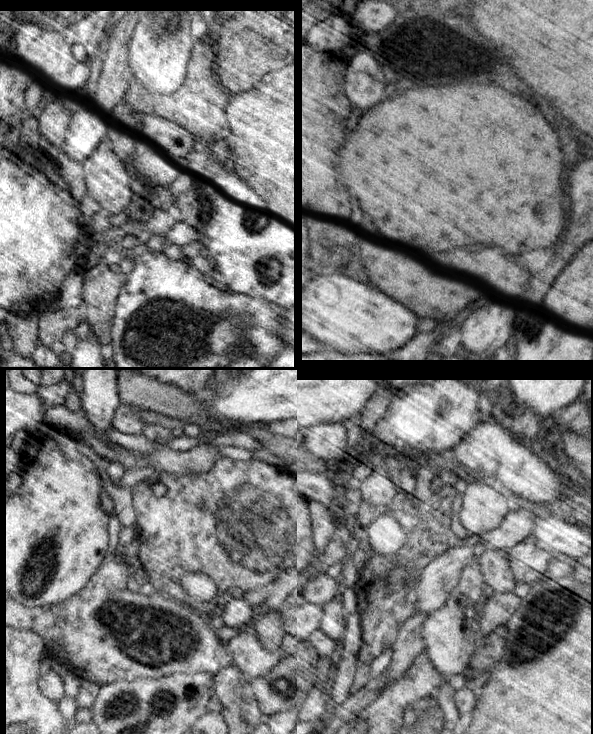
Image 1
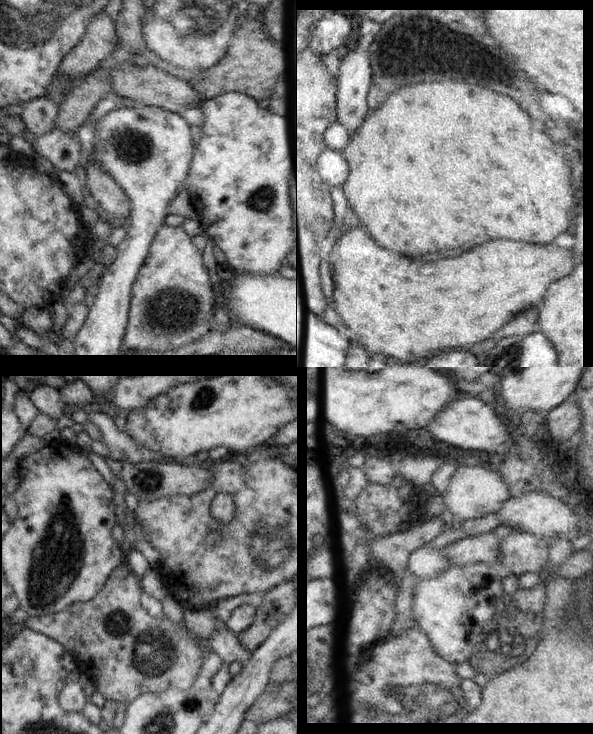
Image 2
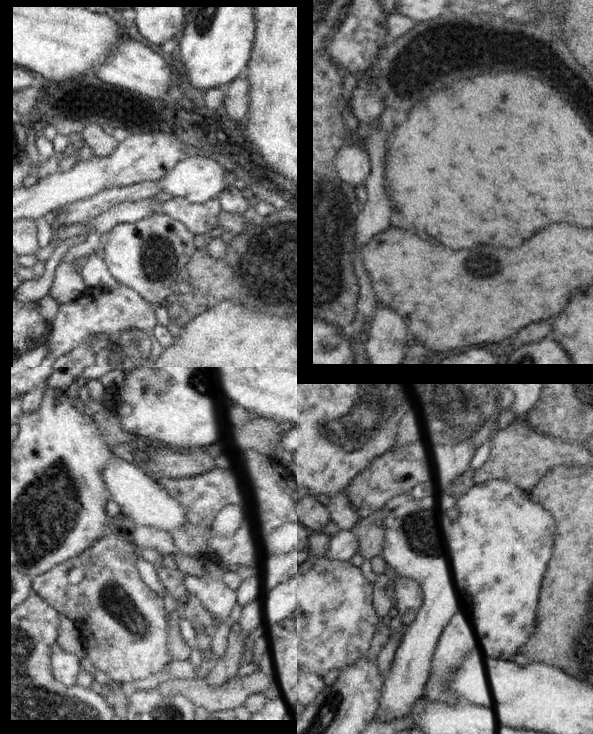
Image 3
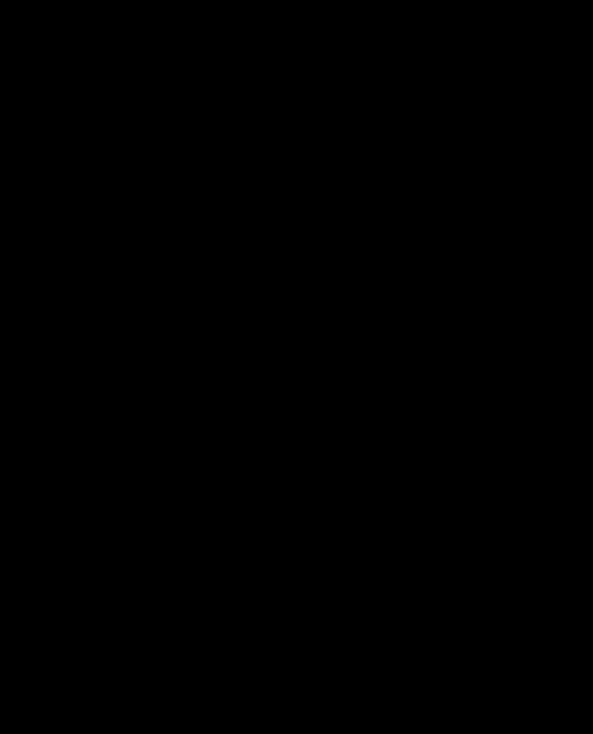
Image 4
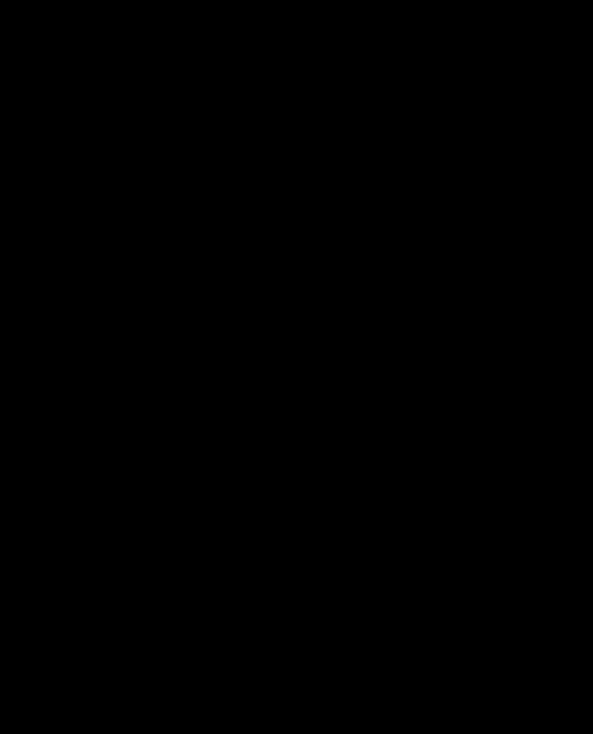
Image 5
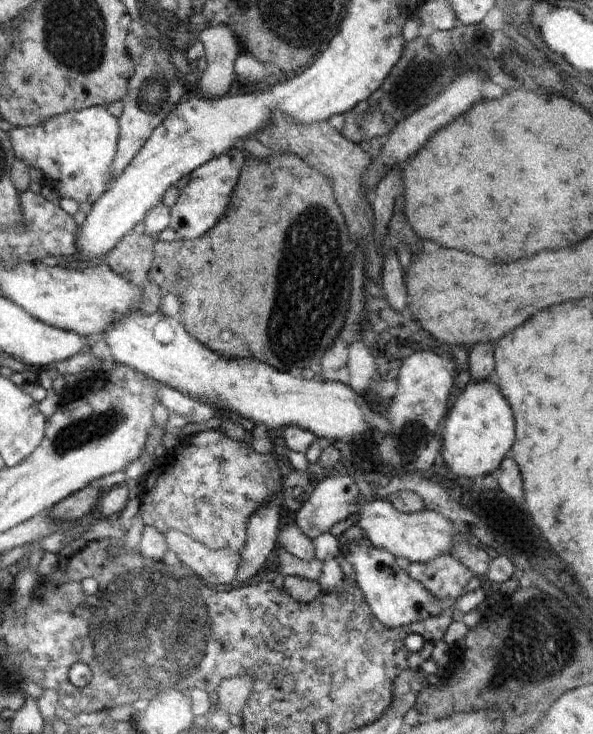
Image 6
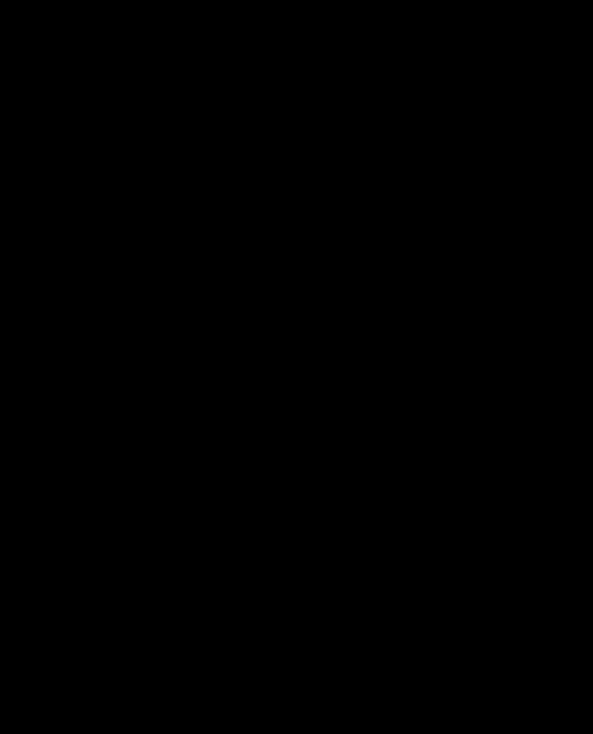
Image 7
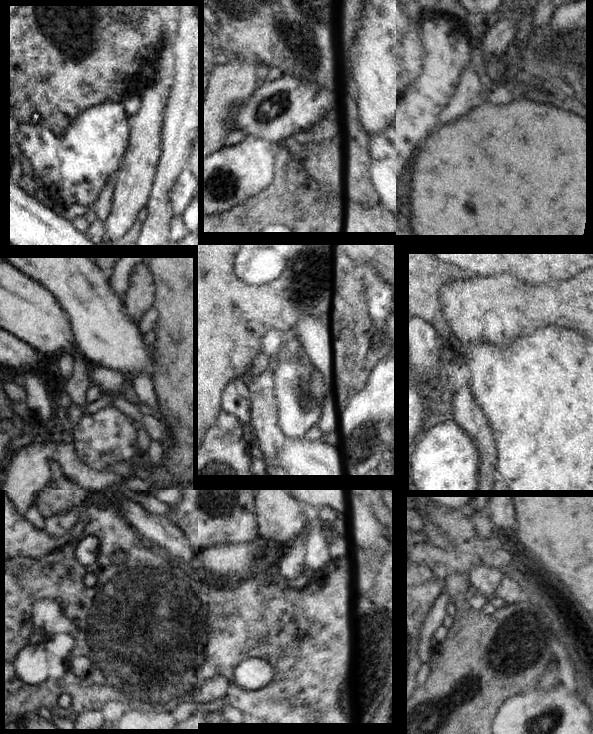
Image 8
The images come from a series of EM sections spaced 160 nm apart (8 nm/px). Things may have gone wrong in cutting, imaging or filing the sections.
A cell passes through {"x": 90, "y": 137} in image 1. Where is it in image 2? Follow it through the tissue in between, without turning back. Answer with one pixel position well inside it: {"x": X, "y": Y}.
{"x": 61, "y": 148}

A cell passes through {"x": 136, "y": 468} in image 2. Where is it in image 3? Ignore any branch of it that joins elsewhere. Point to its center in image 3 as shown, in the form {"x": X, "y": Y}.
{"x": 162, "y": 463}

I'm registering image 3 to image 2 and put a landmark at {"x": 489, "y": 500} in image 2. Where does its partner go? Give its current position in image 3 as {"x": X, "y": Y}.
{"x": 184, "y": 160}

